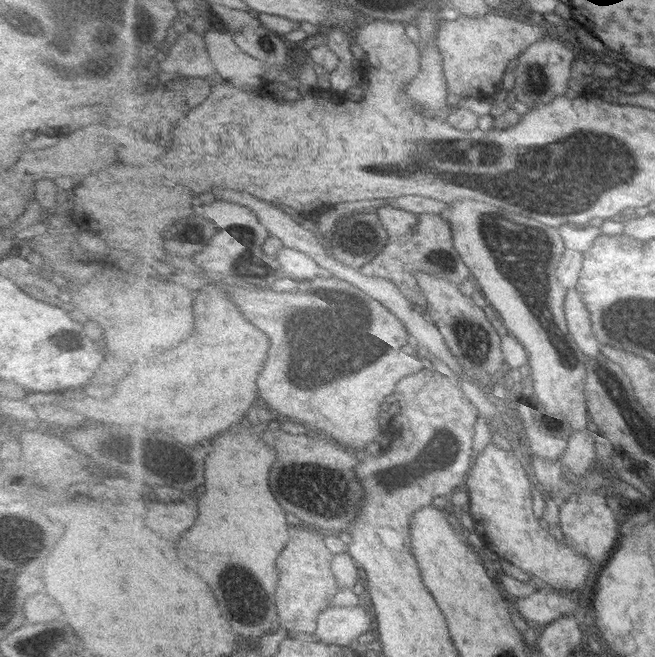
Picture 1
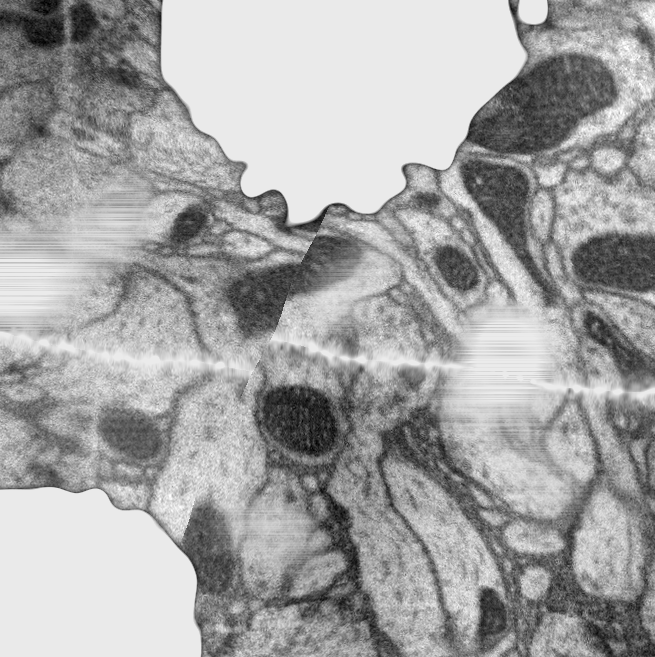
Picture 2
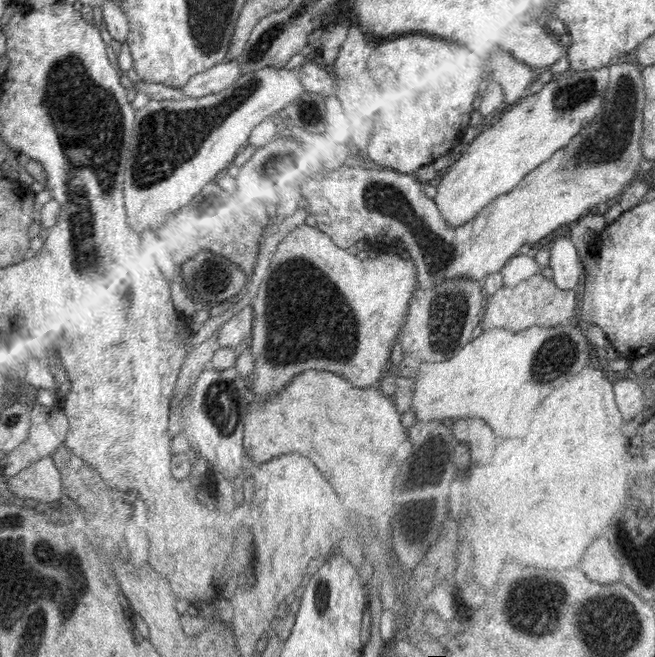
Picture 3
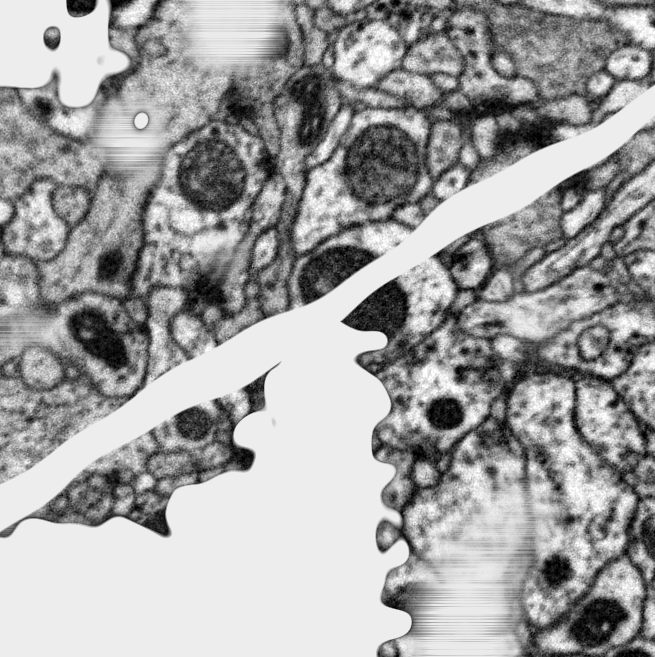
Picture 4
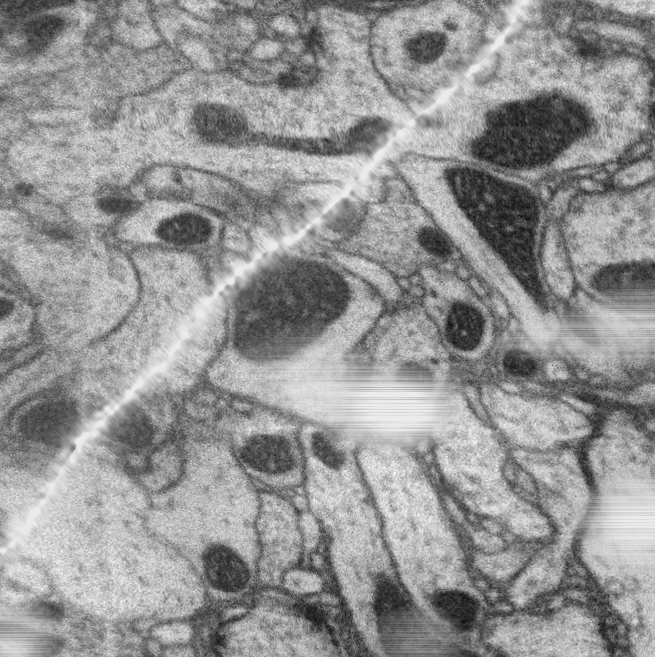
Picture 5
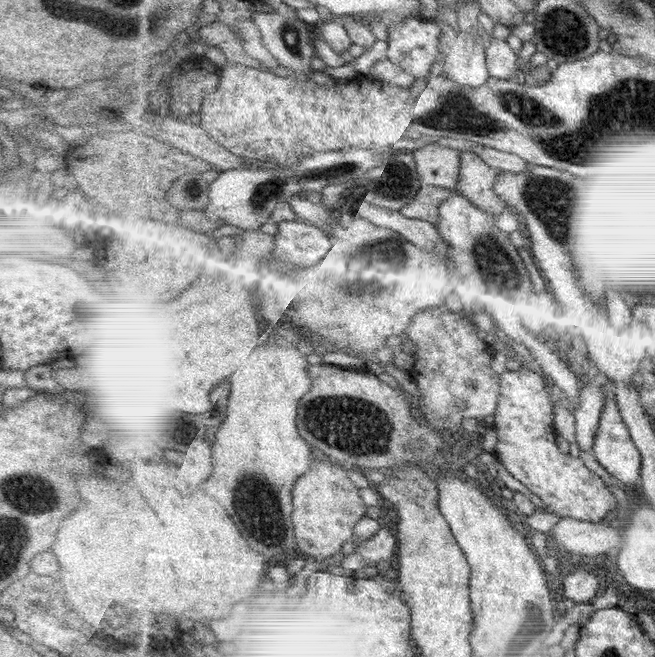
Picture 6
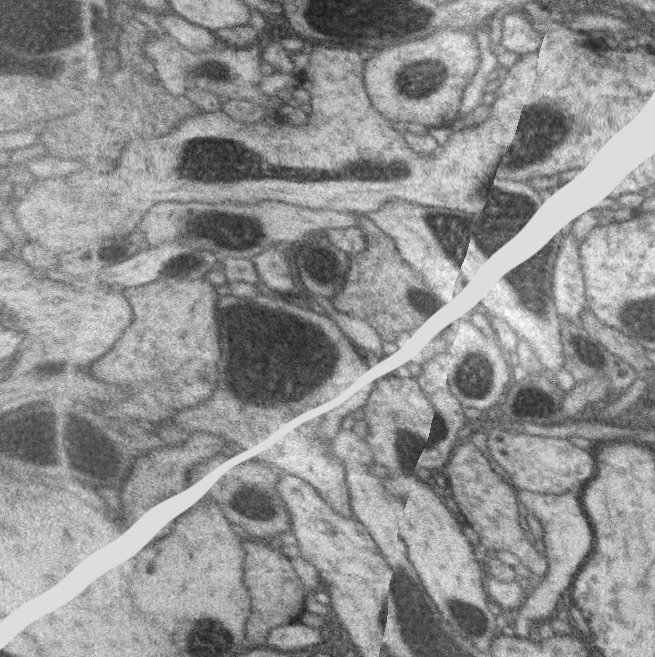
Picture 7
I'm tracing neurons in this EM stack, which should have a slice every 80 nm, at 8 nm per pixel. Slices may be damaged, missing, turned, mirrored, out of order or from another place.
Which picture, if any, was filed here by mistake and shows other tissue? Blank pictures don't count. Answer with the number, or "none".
4

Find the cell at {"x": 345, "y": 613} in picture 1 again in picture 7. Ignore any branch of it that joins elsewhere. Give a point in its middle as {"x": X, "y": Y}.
{"x": 295, "y": 637}

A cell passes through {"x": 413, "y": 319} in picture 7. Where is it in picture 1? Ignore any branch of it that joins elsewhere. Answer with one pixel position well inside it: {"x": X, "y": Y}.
{"x": 431, "y": 249}

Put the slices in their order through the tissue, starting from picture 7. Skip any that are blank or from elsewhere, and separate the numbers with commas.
7, 5, 3, 1, 2, 6

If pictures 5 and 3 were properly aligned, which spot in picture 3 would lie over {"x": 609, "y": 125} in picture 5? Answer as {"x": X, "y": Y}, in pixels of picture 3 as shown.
{"x": 71, "y": 46}

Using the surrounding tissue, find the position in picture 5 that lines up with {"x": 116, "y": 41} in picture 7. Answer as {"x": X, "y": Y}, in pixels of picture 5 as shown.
{"x": 111, "y": 1}

